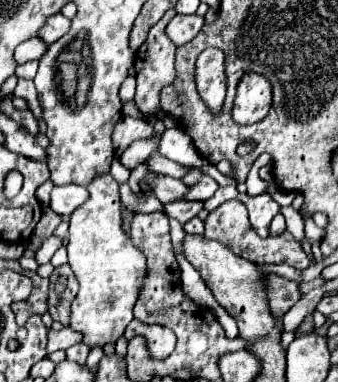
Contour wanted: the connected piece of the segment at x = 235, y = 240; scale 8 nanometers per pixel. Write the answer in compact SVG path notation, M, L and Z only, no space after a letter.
M237 200L221 204L213 214L207 216L207 220L205 220L205 234L203 236L227 244L237 256L247 258L247 260L251 260L255 264L289 264L289 266L293 266L297 270L305 270L307 266L311 266L309 256L301 250L301 246L291 236L291 232L285 230L283 234L273 236L273 238L261 238L261 236L257 236L257 232L253 232L253 228L249 226L247 208L241 202L237 202Z

